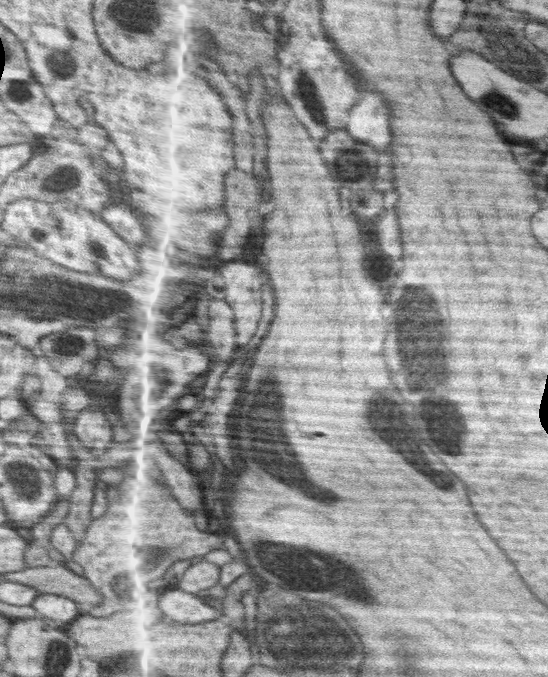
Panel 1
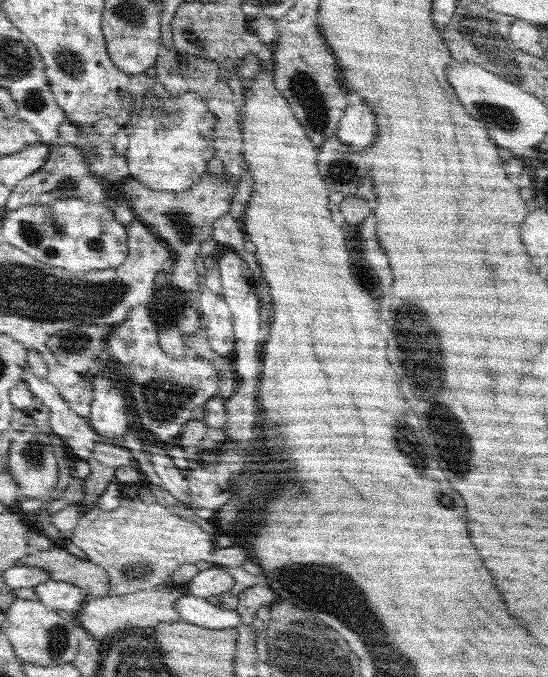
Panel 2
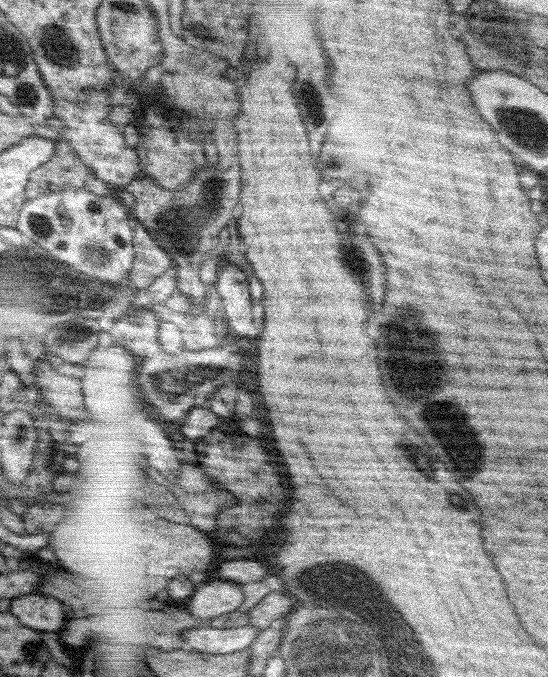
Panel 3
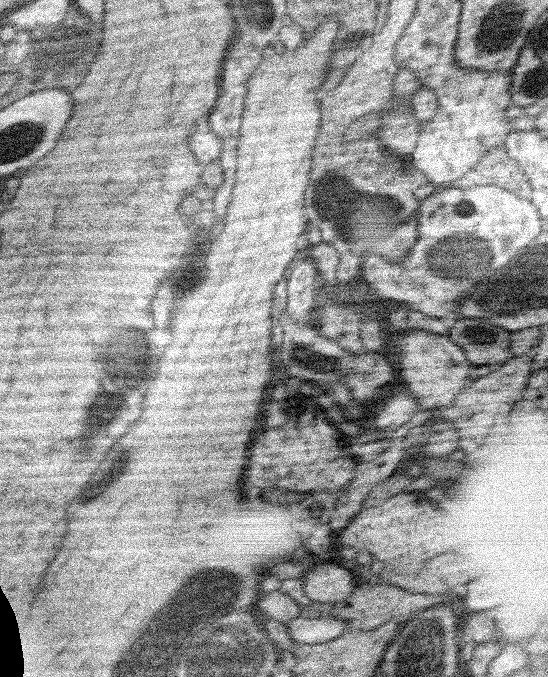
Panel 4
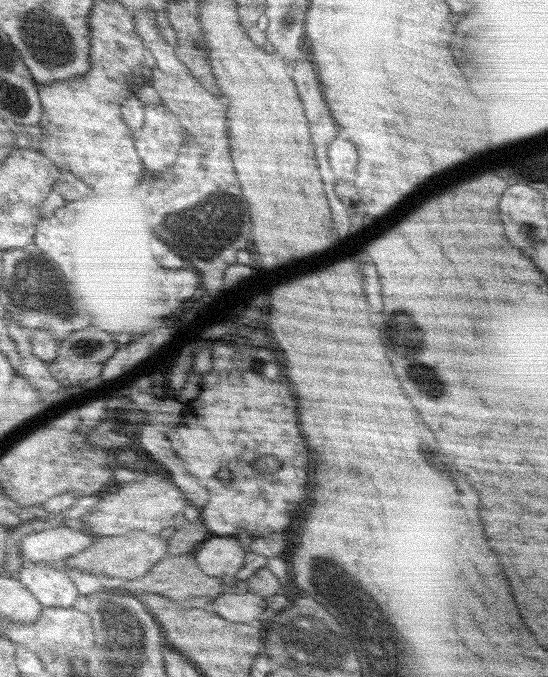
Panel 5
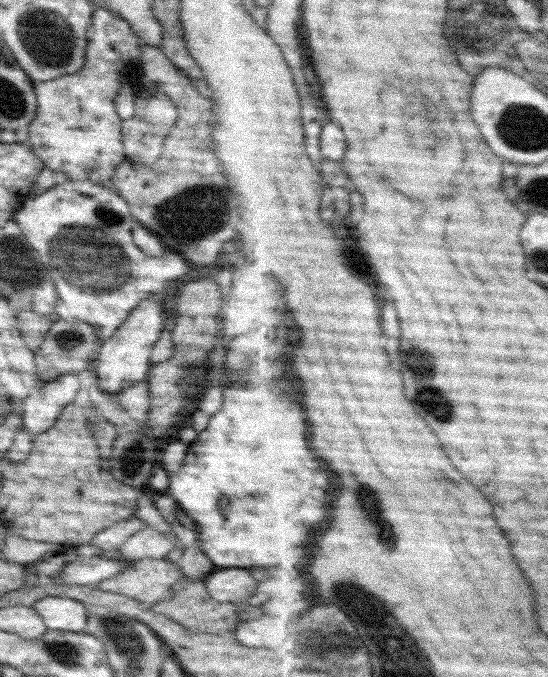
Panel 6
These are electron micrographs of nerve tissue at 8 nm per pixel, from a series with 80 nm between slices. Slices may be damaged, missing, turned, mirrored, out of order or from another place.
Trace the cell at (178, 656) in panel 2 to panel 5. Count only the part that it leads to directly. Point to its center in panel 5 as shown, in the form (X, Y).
(223, 651)

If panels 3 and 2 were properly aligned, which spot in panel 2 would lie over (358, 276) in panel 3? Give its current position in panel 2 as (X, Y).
(367, 291)

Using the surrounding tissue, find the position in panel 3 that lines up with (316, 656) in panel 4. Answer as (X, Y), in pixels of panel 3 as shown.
(236, 664)

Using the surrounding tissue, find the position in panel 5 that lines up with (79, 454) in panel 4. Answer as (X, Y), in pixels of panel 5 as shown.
(460, 435)

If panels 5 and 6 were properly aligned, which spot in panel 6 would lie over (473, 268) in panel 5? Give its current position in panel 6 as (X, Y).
(493, 299)

